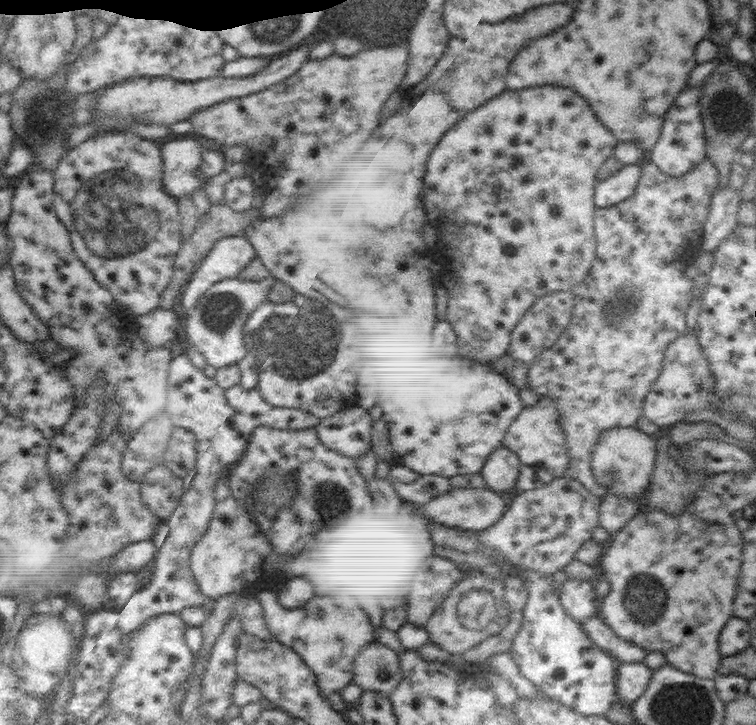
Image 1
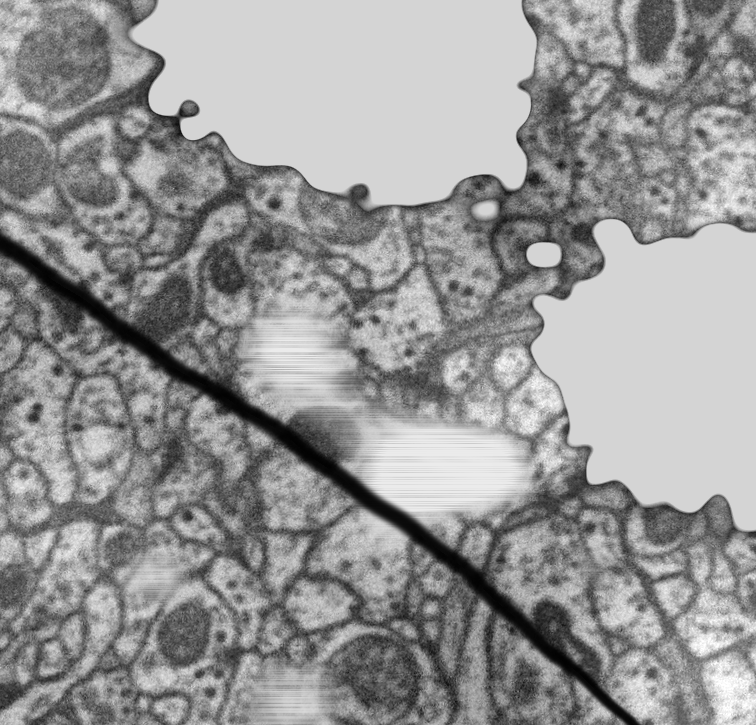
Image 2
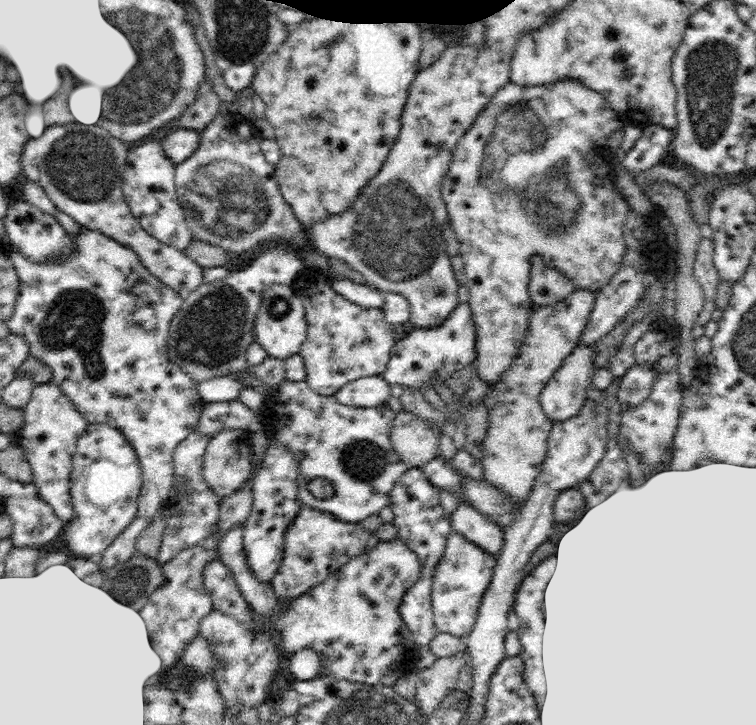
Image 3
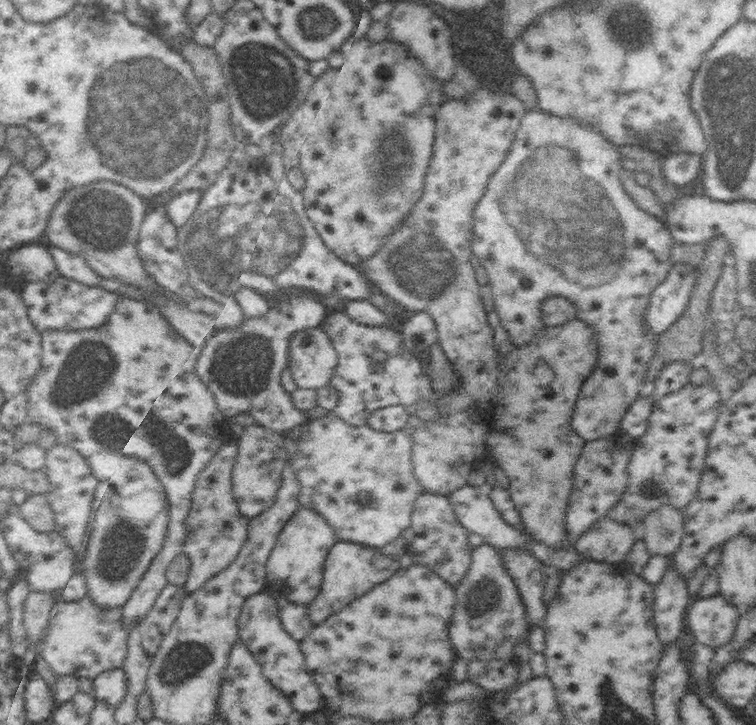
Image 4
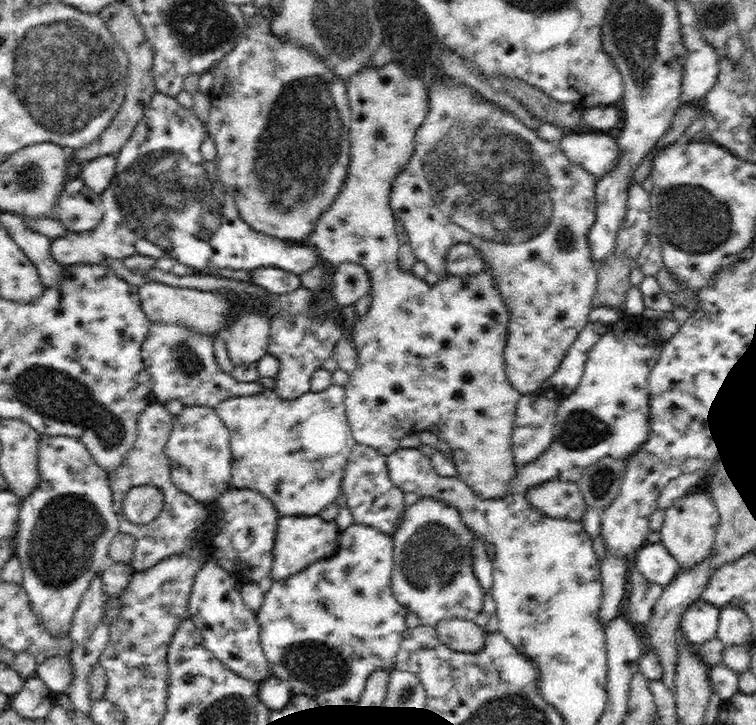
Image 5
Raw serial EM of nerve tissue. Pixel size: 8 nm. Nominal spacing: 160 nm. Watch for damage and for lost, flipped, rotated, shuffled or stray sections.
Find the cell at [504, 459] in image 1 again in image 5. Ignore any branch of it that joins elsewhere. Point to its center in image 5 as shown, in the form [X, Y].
[479, 177]

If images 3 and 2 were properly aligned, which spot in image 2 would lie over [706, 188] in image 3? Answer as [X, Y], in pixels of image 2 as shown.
[655, 128]

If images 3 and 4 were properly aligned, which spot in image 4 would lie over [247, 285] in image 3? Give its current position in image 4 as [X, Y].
[275, 310]

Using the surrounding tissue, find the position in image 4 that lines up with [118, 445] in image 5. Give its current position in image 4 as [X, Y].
[180, 466]

